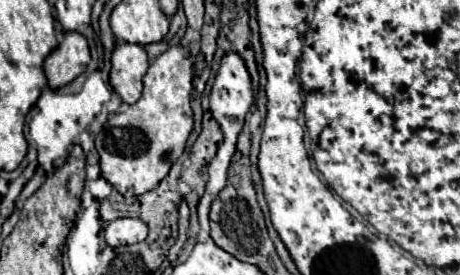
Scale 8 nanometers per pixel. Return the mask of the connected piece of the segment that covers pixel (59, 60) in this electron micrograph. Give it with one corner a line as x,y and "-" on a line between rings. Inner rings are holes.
65,33
59,47
45,59
43,71
51,89
59,89
81,75
91,61
87,39
79,33

